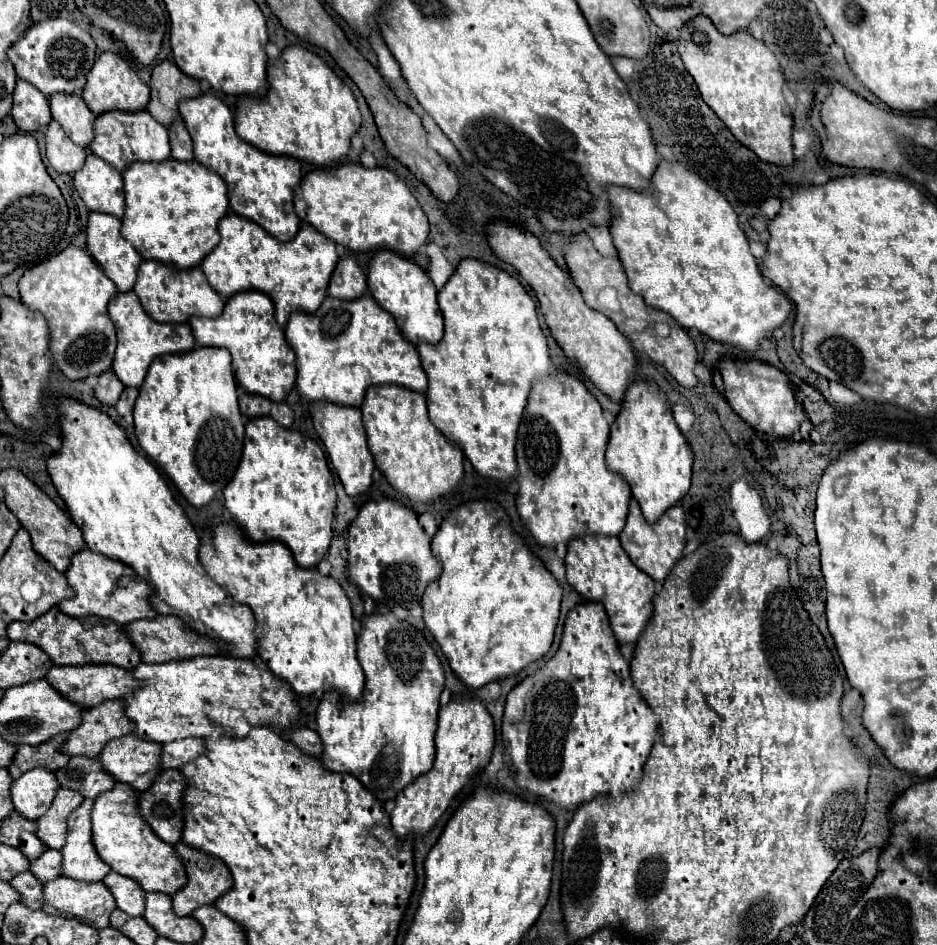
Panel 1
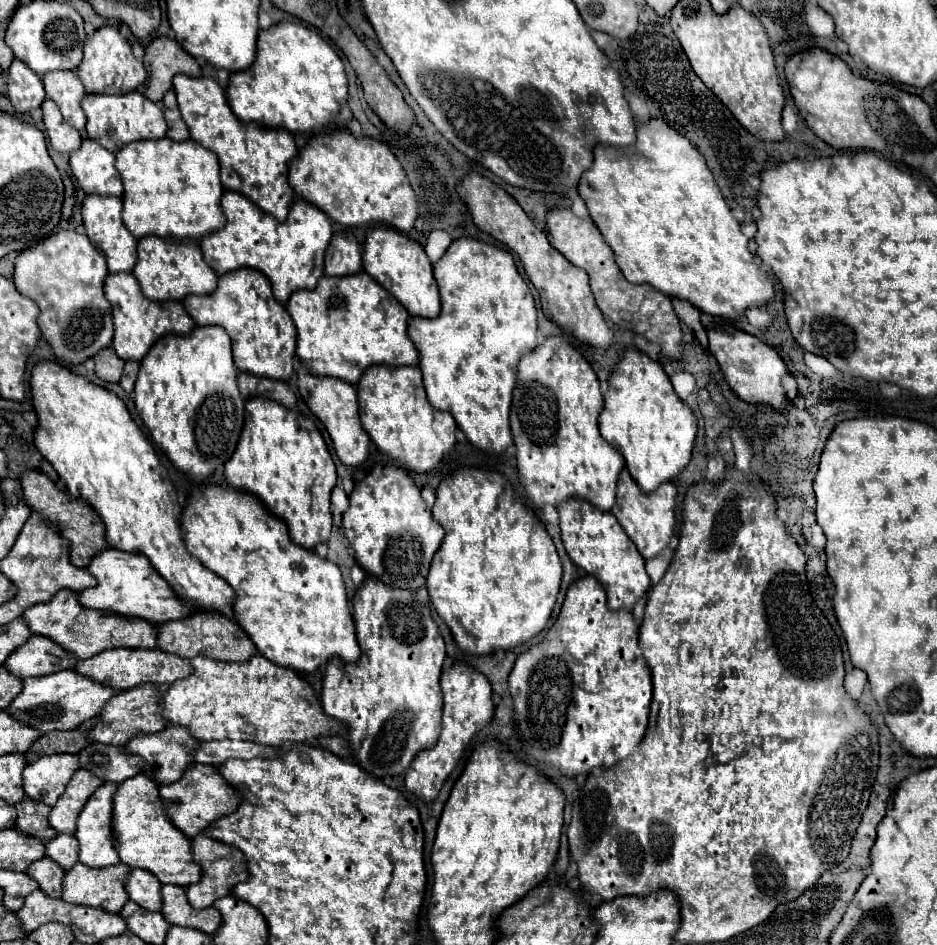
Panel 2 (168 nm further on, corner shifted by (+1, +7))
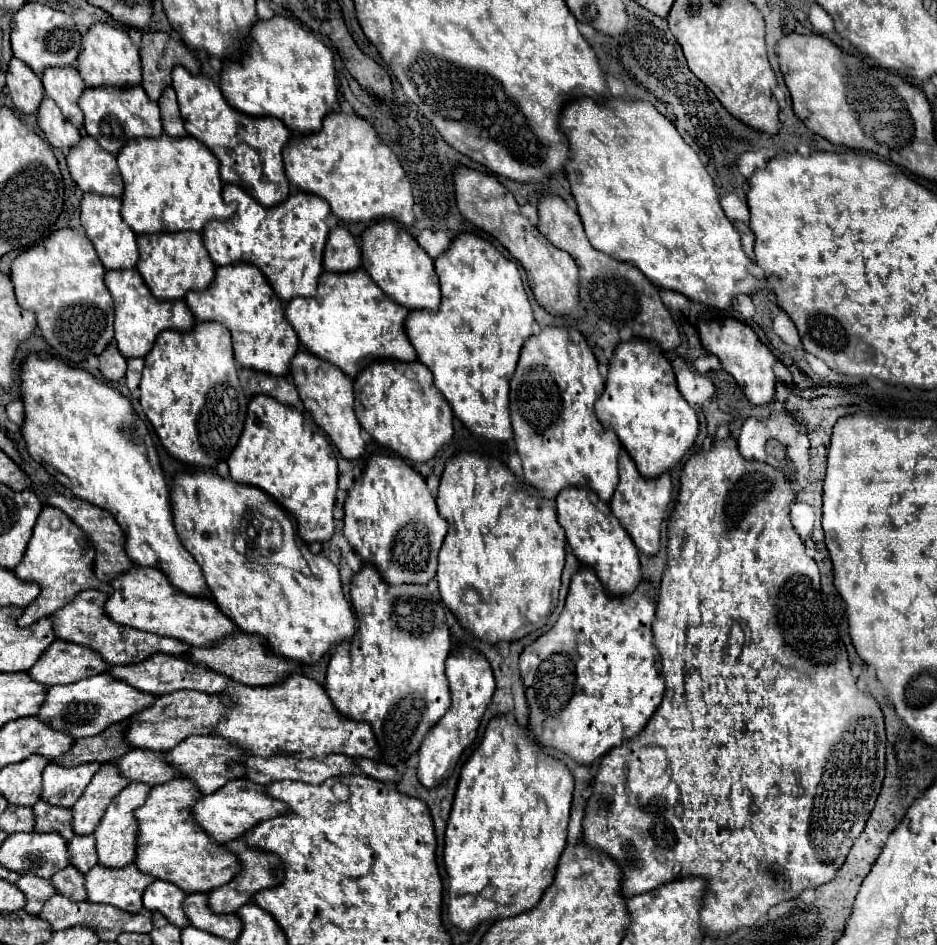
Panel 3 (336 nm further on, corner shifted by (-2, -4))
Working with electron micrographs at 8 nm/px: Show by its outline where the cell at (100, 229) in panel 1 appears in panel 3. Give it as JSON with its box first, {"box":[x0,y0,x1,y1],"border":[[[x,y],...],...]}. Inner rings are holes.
{"box":[81,192,139,270],"border":[[[87,192],[81,198],[81,224],[83,224],[89,240],[93,242],[93,246],[99,254],[99,260],[103,262],[103,266],[107,270],[135,268],[135,264],[139,260],[135,232],[123,222],[119,210],[121,210],[121,198],[99,196],[99,194],[93,194],[93,192]]]}

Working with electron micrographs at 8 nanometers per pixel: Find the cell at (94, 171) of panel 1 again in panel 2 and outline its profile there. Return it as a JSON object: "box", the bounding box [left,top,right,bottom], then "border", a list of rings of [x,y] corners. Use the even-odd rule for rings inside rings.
{"box":[70,139,122,197],"border":[[[84,139],[82,147],[70,155],[70,167],[84,193],[122,197],[122,179],[114,167],[114,155],[96,141]]]}

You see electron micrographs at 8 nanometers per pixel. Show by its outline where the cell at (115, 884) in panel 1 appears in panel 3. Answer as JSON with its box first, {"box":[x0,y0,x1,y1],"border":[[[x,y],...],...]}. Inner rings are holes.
{"box":[143,880,187,928],"border":[[[155,880],[143,894],[143,908],[161,912],[171,924],[179,928],[187,928],[187,916],[183,916],[183,900],[185,892],[175,888],[175,884]]]}

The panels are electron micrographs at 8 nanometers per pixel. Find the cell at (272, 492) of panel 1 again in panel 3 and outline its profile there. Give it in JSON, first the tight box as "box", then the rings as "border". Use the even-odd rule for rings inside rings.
{"box":[231,396,337,542],"border":[[[255,396],[249,402],[243,436],[231,460],[231,478],[257,486],[273,496],[297,518],[299,536],[305,542],[327,542],[333,536],[333,506],[337,492],[337,460],[323,430],[293,406],[279,404],[271,396]]]}

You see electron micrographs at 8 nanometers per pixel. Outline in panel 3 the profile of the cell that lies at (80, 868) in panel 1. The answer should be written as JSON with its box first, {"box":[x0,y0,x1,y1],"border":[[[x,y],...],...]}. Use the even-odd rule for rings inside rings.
{"box":[93,782,153,868],"border":[[[131,782],[127,788],[123,788],[119,792],[119,796],[113,798],[105,816],[101,818],[99,826],[93,832],[97,838],[99,864],[111,866],[111,868],[121,868],[135,860],[135,808],[139,808],[139,804],[143,804],[143,800],[147,798],[147,792],[151,792],[151,788],[153,786],[149,786],[149,784]]]}

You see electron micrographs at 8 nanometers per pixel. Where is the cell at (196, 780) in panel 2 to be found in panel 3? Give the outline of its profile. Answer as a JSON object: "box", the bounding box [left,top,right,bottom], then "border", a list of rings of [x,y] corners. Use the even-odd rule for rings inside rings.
{"box":[193,780,289,844],"border":[[[231,780],[229,784],[225,784],[223,788],[219,788],[217,792],[203,796],[199,800],[199,804],[193,806],[193,814],[197,824],[217,842],[227,844],[235,838],[239,838],[241,834],[253,830],[257,824],[261,824],[261,820],[269,820],[269,818],[277,818],[281,814],[289,812],[289,806],[281,800],[275,800],[267,794],[265,786],[259,786],[251,780]]]}

